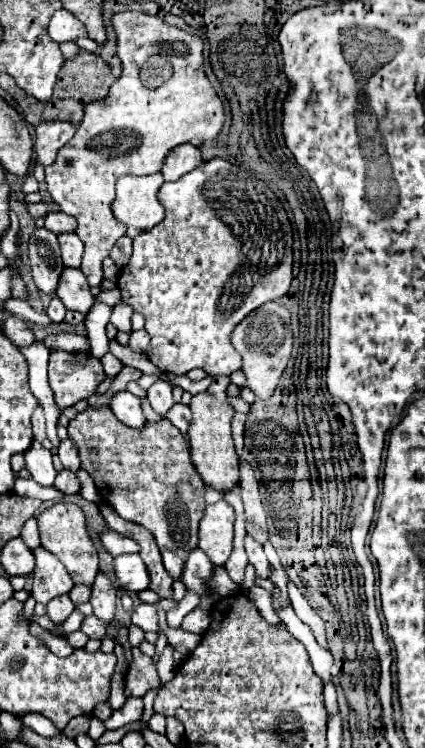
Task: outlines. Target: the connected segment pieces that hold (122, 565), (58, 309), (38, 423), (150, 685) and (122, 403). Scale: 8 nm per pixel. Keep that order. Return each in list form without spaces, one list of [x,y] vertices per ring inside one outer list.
[[[123,554],[115,558],[115,572],[117,578],[121,582],[121,586],[127,592],[139,592],[139,590],[147,590],[151,584],[149,572],[145,562],[141,560],[139,554]]]
[[[55,296],[55,298],[51,298],[51,304],[47,306],[47,316],[51,318],[51,322],[55,322],[55,324],[59,324],[59,322],[63,322],[63,318],[65,318],[65,306],[63,306],[63,302]]]
[[[41,406],[35,408],[31,422],[33,422],[33,436],[35,436],[35,440],[43,442],[47,438],[47,434],[45,434],[45,414],[43,414]]]
[[[133,648],[133,662],[127,670],[127,690],[135,698],[143,698],[149,690],[155,690],[161,686],[161,680],[157,676],[155,664],[149,656],[145,656],[139,648]]]
[[[119,392],[109,400],[113,414],[131,428],[145,428],[147,418],[141,410],[141,400],[131,392]]]

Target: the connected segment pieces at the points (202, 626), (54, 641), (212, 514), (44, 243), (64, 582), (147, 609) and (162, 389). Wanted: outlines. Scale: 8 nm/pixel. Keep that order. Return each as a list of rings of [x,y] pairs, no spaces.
[[[195,608],[193,612],[189,612],[183,618],[181,628],[187,632],[195,632],[195,634],[203,634],[207,630],[207,626],[211,624],[211,616],[209,616],[209,608]]]
[[[31,622],[31,634],[41,636],[53,654],[71,654],[73,652],[73,648],[71,648],[71,644],[67,640],[63,640],[59,636],[53,636],[51,632],[39,628],[39,624],[35,624],[35,622]]]
[[[225,502],[207,506],[203,522],[199,524],[199,548],[211,558],[213,564],[225,566],[233,550],[233,522],[235,512]]]
[[[47,228],[35,230],[35,234],[29,240],[29,260],[31,260],[33,280],[39,292],[55,294],[59,276],[65,268],[61,262],[61,248],[57,236]]]
[[[43,546],[33,548],[33,556],[35,556],[35,570],[33,570],[31,596],[37,602],[47,604],[55,596],[69,594],[69,590],[73,588],[73,580],[67,574],[65,566],[59,562],[59,558],[55,558]]]
[[[139,604],[133,608],[133,616],[131,616],[131,622],[135,626],[139,626],[141,630],[145,632],[157,632],[157,610],[163,608],[163,604]]]
[[[155,382],[149,390],[147,390],[147,400],[151,402],[153,410],[163,414],[175,404],[173,396],[171,396],[171,386],[167,382]]]

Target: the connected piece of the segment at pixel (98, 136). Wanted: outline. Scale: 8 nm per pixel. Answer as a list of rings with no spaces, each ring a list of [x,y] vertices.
[[[145,12],[115,14],[113,26],[123,74],[111,84],[105,102],[87,106],[77,134],[59,150],[57,160],[45,168],[53,202],[79,222],[77,236],[85,244],[81,272],[91,286],[103,282],[101,262],[127,230],[111,210],[117,178],[125,174],[155,174],[163,168],[165,156],[175,146],[185,142],[201,146],[217,138],[225,124],[223,102],[205,74],[201,36],[189,34]]]

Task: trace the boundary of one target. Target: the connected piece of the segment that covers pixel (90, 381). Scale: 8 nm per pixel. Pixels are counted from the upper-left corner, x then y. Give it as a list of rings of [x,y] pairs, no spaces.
[[[53,352],[49,358],[49,386],[59,410],[93,396],[105,378],[101,360],[91,352]]]

